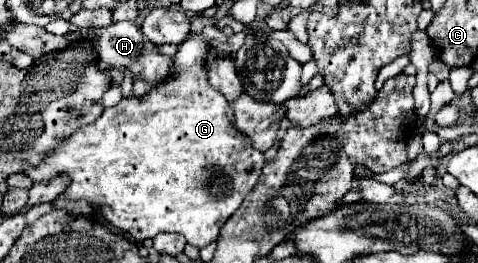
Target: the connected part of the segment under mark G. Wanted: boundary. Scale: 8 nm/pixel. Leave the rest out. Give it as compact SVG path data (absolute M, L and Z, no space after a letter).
M197 33L195 37L189 37L187 41L183 41L177 49L177 53L173 55L173 67L169 71L169 77L163 79L159 85L155 85L151 91L147 91L143 97L137 97L137 95L129 95L129 97L123 97L115 107L107 107L101 117L93 123L93 125L85 125L81 127L79 131L75 131L71 137L67 137L63 143L59 143L59 147L53 147L39 165L23 165L21 173L27 175L33 183L39 183L39 181L51 181L55 177L69 177L71 183L67 185L67 189L63 191L65 199L67 201L87 201L91 203L93 207L99 209L99 215L109 221L113 227L121 229L121 231L127 231L131 233L131 237L135 241L145 241L145 239L153 239L157 233L161 231L167 231L167 233L179 233L187 239L187 243L195 245L195 247L205 247L209 245L211 241L217 241L219 237L219 229L223 227L223 223L239 209L239 205L243 203L245 195L255 187L259 175L261 175L261 169L265 165L265 157L261 151L257 149L245 149L243 147L243 139L241 139L241 133L231 125L231 105L229 101L209 85L207 81L207 65L205 65L205 55L207 51L211 49L211 43L209 39L203 35L203 33Z

